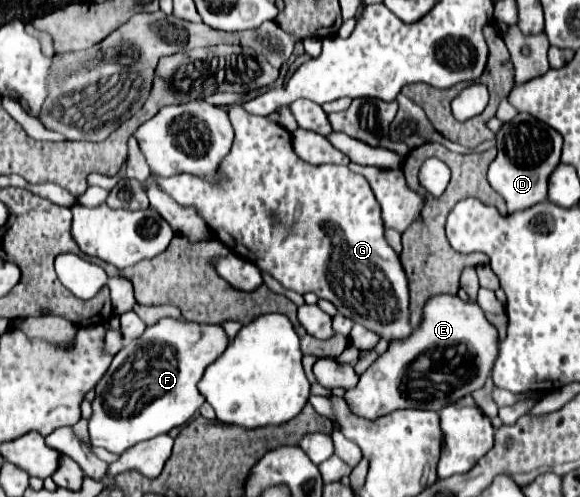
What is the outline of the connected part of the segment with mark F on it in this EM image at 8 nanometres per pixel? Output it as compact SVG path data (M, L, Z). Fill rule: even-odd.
M161 318L157 324L147 328L139 338L127 342L113 358L107 374L95 388L93 416L89 418L89 436L93 446L103 446L113 454L123 454L133 444L171 432L171 428L189 422L195 412L203 406L205 398L197 390L205 368L215 362L227 348L229 338L217 324L199 324L183 318Z

